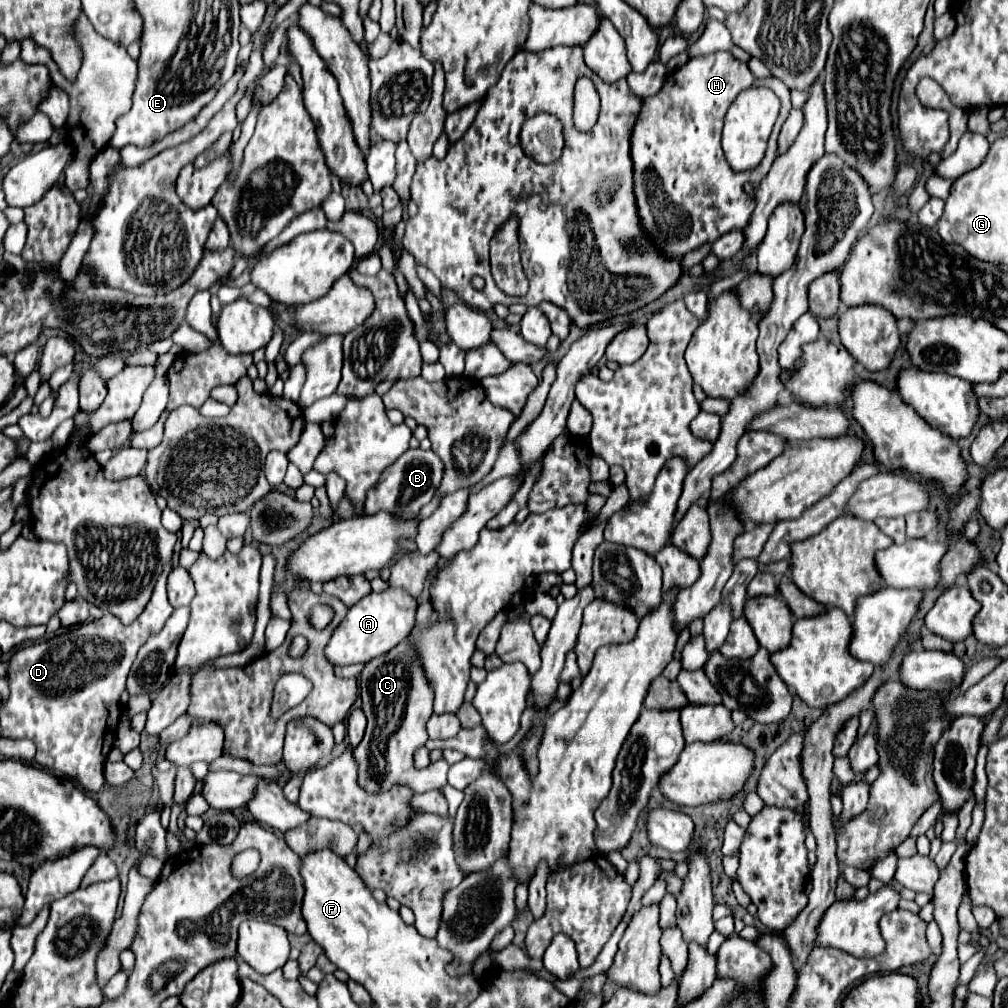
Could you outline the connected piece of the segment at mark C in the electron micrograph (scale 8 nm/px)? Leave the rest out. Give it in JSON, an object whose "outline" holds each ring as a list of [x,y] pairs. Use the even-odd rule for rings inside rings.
{"outline":[[[409,641],[399,643],[387,655],[381,655],[365,665],[359,675],[361,701],[367,717],[367,729],[363,741],[355,747],[355,759],[359,763],[359,785],[367,791],[389,789],[395,783],[407,783],[416,794],[440,789],[447,784],[449,764],[445,759],[431,763],[425,769],[413,767],[413,751],[428,740],[425,723],[433,711],[434,692],[427,683],[423,663],[419,663],[419,651]],[[377,743],[377,751],[373,747]]]}

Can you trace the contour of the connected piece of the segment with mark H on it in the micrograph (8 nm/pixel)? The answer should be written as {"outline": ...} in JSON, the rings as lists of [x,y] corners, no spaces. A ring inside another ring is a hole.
{"outline":[[[717,51],[691,57],[667,77],[659,95],[643,99],[631,135],[635,195],[647,233],[667,255],[681,257],[703,243],[717,241],[733,229],[747,227],[751,211],[755,211],[753,191],[777,157],[777,135],[791,111],[789,87],[781,79],[767,77],[767,87],[781,99],[781,113],[769,137],[765,159],[753,171],[731,171],[721,149],[723,117],[739,91],[757,85],[763,85],[763,81],[745,63],[735,59],[731,51]]]}

